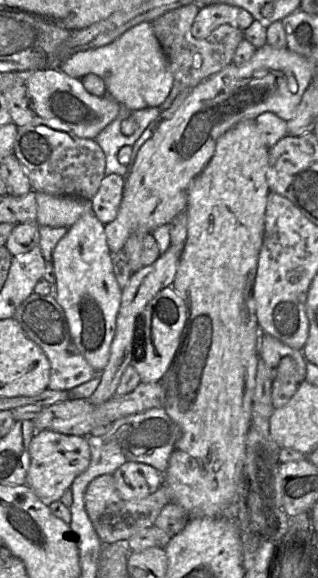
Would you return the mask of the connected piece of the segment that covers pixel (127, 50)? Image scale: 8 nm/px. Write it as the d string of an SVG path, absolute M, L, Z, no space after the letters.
M150 22L139 23L105 46L77 52L55 67L77 79L81 79L88 73L100 76L105 83L109 97L129 111L159 107L173 85L169 61Z

